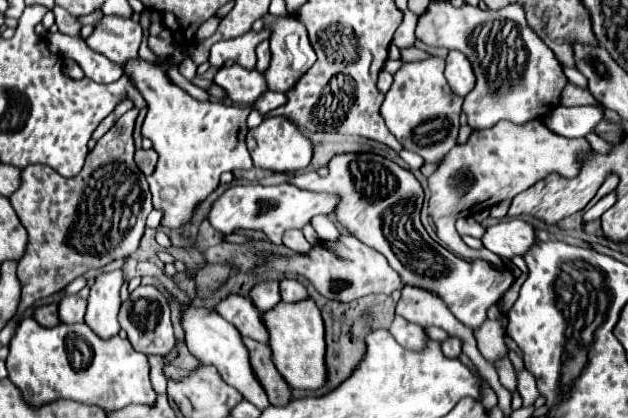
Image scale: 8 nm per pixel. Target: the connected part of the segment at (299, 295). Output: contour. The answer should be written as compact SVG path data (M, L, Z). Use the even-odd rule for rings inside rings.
M281 279L279 281L279 289L281 289L281 299L287 301L287 303L303 301L303 299L309 297L305 287L297 279Z

